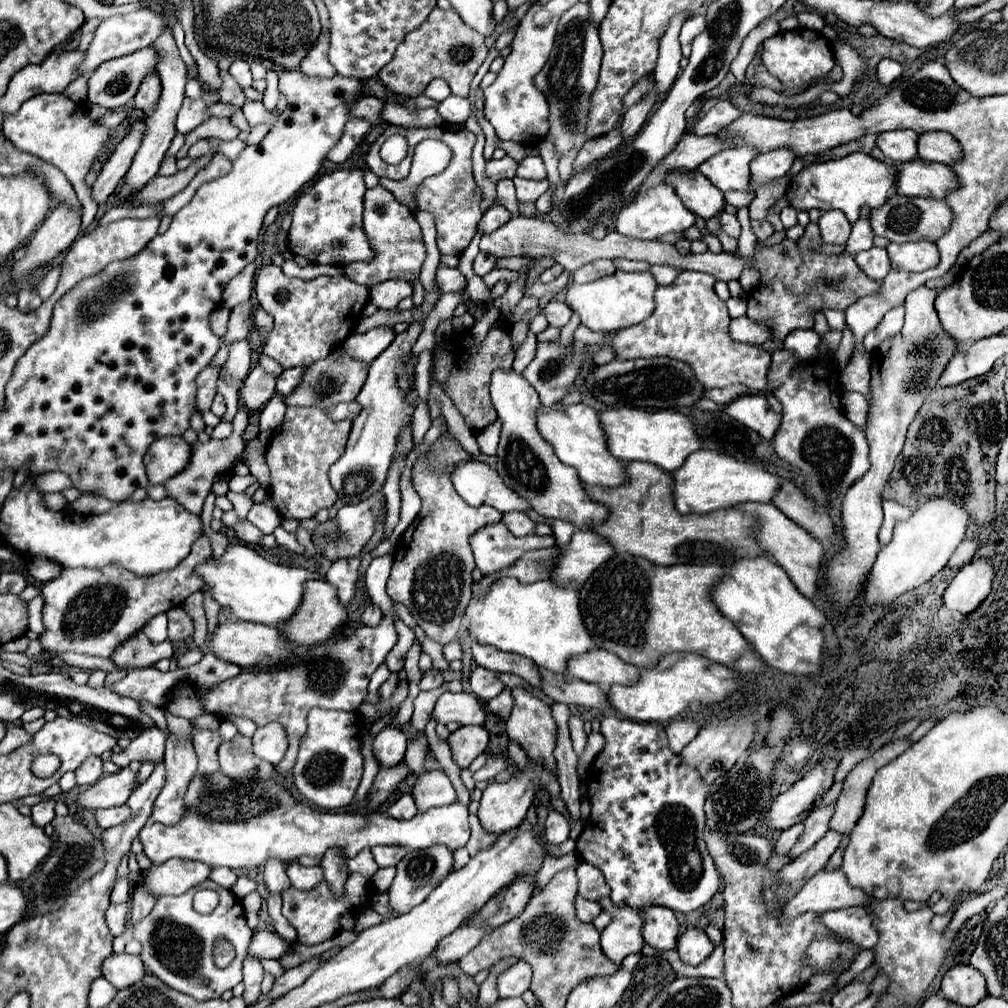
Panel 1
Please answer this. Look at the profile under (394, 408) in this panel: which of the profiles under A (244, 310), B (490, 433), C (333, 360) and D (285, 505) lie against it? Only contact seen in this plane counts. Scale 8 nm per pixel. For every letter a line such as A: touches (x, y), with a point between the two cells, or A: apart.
A: apart
B: apart
C: touches (364, 382)
D: touches (338, 459)

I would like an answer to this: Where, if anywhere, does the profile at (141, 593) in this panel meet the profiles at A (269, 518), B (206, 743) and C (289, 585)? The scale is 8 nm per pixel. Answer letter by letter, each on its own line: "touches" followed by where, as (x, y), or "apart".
A: apart
B: apart
C: touches (200, 576)

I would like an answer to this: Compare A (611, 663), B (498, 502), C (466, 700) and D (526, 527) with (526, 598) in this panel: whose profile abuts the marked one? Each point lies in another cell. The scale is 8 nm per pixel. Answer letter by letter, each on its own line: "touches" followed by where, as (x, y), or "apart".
A: touches (577, 655)
B: apart
C: apart
D: apart

